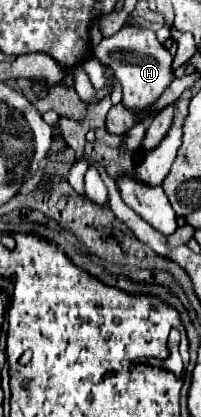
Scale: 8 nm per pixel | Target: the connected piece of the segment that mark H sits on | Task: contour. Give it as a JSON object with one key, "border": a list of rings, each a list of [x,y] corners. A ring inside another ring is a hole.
{"border":[[[125,28],[125,32],[117,32],[111,38],[103,38],[103,42],[93,48],[93,54],[103,66],[113,68],[115,78],[123,86],[123,104],[129,110],[147,110],[171,84],[173,56],[149,28]]]}

